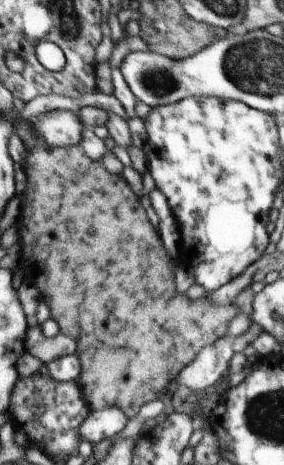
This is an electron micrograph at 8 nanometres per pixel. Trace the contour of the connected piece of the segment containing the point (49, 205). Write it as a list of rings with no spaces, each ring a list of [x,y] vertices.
[[[37,144],[35,148],[29,149],[24,166],[27,175],[27,187],[20,197],[21,212],[16,226],[22,247],[27,248],[23,265],[27,266],[27,276],[35,276],[35,285],[42,293],[42,300],[50,304],[52,318],[60,324],[62,332],[72,336],[78,342],[78,356],[81,357],[83,364],[81,384],[85,400],[87,400],[91,411],[115,406],[119,407],[129,419],[133,418],[141,412],[143,404],[147,404],[148,401],[155,400],[155,398],[163,400],[164,393],[168,392],[168,384],[175,380],[182,368],[189,364],[203,347],[215,343],[217,339],[221,339],[227,334],[229,324],[234,316],[239,314],[239,310],[233,305],[233,302],[218,305],[213,301],[201,298],[192,301],[187,298],[185,293],[176,293],[173,284],[175,262],[167,254],[163,246],[162,236],[151,224],[151,220],[147,218],[147,212],[141,206],[137,193],[133,192],[131,186],[125,182],[123,174],[111,174],[111,172],[105,170],[101,160],[93,161],[89,156],[85,156],[81,145],[51,147],[47,144]]]

